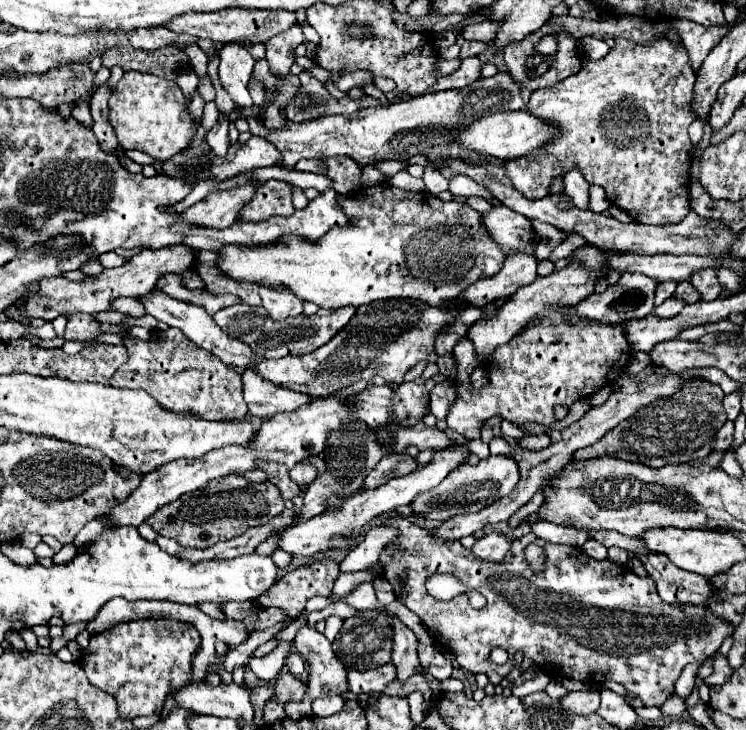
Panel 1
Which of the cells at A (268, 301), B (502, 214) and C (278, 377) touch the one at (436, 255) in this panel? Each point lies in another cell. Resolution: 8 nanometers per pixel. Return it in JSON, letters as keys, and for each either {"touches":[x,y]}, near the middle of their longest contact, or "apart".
{"A":{"touches":[286,290]},"B":{"touches":[488,235]},"C":{"touches":[403,298]}}

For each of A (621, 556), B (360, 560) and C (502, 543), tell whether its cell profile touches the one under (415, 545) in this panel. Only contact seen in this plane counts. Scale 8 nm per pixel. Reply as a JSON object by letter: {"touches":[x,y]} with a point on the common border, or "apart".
{"A":{"touches":[617,563]},"B":{"touches":[392,541]},"C":{"touches":[483,559]}}

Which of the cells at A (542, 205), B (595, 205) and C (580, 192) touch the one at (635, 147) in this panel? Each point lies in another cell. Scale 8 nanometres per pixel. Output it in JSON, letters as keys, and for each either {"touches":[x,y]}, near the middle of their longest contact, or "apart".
{"A":{"touches":[659,224]},"B":{"touches":[604,190]},"C":{"touches":[579,173]}}

